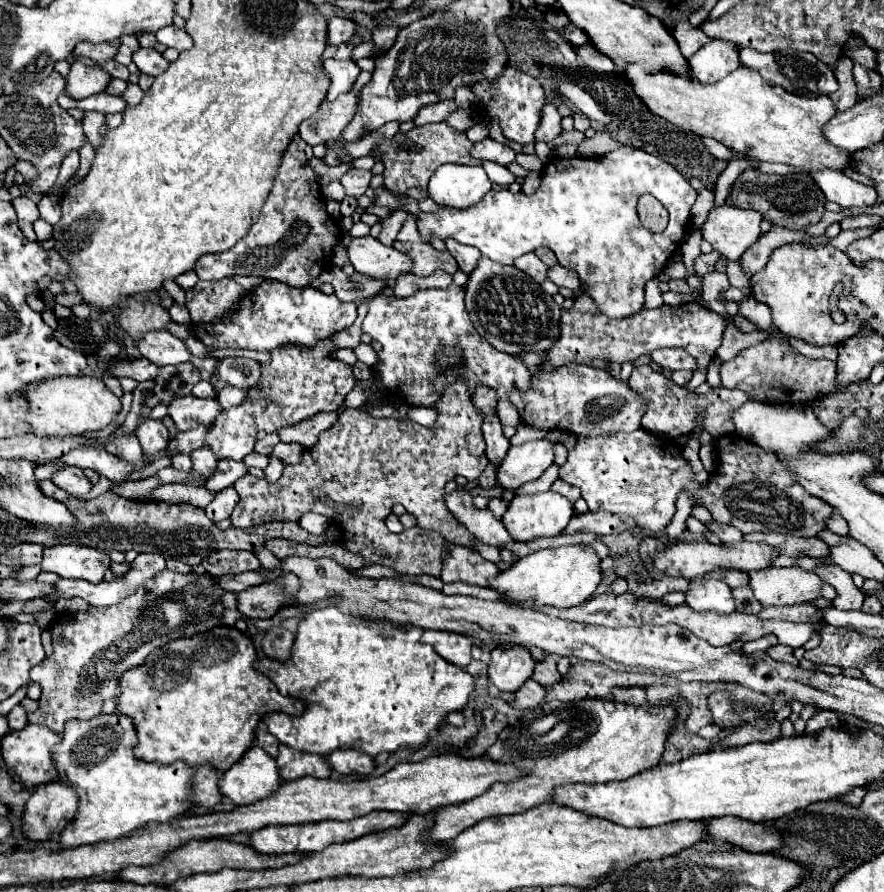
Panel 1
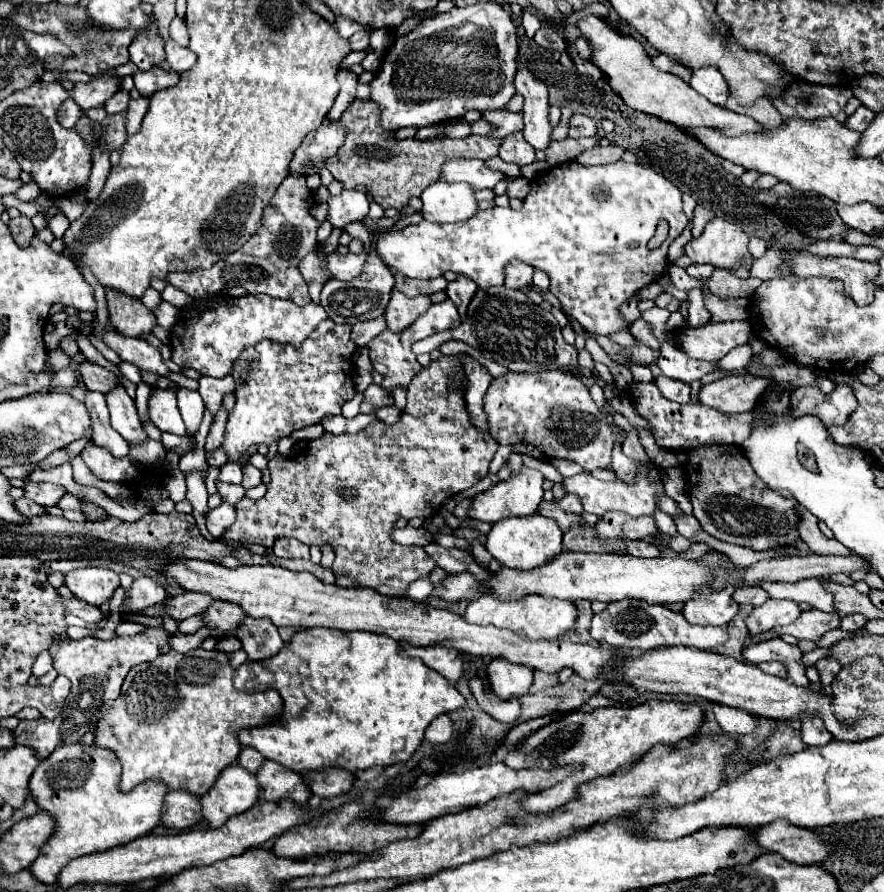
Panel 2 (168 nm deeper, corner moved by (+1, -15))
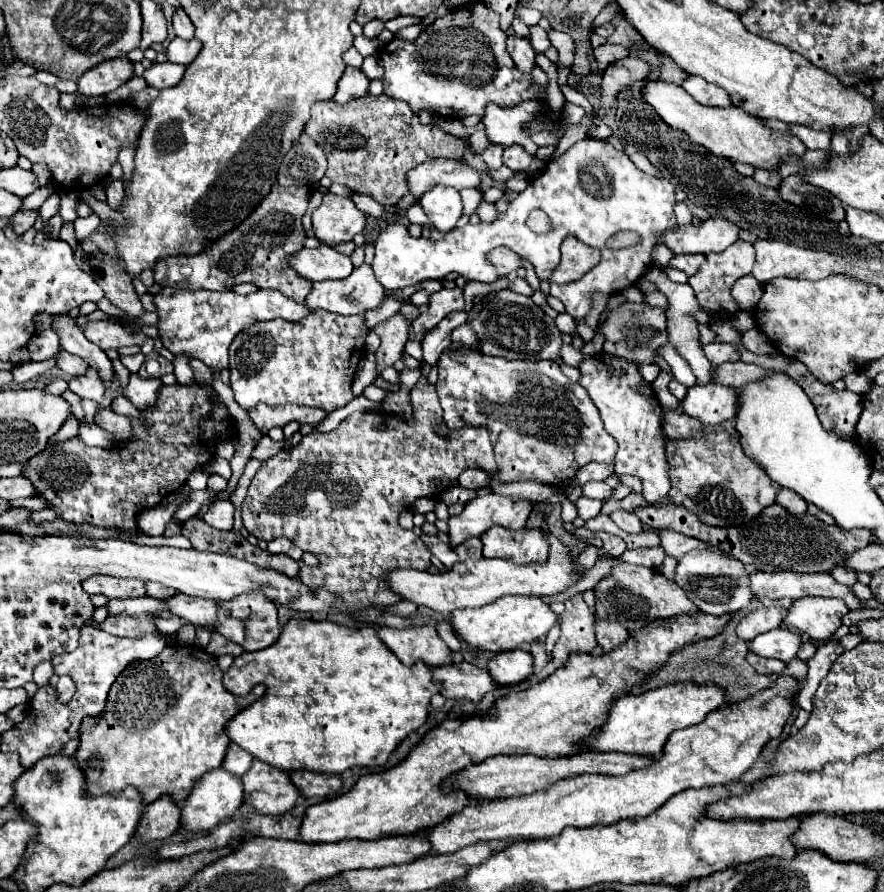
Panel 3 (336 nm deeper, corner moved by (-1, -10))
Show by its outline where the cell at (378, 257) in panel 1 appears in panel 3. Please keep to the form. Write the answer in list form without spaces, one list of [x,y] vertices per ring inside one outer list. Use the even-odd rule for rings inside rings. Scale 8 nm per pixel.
[[[321,244],[315,250],[303,248],[299,254],[291,256],[291,266],[295,266],[295,270],[311,282],[339,280],[347,278],[353,272],[351,258],[325,244]]]

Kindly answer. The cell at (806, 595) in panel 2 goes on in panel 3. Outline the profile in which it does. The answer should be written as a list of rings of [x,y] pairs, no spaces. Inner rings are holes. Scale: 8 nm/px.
[[[659,532],[659,538],[661,538],[661,548],[665,548],[665,552],[669,556],[673,556],[675,560],[681,560],[685,554],[693,552],[693,550],[699,550],[699,552],[705,552],[705,550],[715,550],[713,546],[709,544],[703,544],[701,540],[695,540],[695,538],[687,538],[679,532]]]

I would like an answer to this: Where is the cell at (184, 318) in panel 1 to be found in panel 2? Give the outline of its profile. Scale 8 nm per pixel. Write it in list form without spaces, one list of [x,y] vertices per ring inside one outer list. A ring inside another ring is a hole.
[[[159,301],[157,309],[153,309],[153,313],[155,313],[155,317],[157,317],[157,325],[161,325],[161,327],[167,329],[167,331],[169,331],[169,329],[177,323],[177,319],[179,319],[179,309],[173,307],[173,305],[167,303],[167,301]]]

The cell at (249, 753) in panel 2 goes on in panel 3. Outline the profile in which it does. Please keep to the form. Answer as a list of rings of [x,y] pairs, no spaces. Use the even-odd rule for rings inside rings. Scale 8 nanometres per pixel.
[[[229,744],[227,756],[223,760],[223,768],[235,776],[241,776],[243,772],[247,772],[251,768],[251,762],[253,762],[253,756],[247,750],[243,750],[237,744]]]

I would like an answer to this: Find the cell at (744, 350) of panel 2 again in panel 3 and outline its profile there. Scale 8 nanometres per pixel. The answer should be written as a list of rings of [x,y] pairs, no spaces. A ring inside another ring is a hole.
[[[751,328],[747,334],[743,334],[743,346],[755,354],[771,354],[775,350],[771,342],[767,342],[767,336],[757,328]]]

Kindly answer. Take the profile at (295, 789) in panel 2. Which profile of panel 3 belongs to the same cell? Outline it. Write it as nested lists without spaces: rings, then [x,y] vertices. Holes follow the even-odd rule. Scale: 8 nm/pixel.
[[[253,760],[253,766],[241,776],[241,780],[245,786],[245,804],[261,814],[275,816],[289,812],[301,796],[287,772],[263,760]]]

